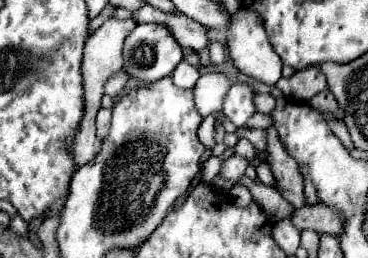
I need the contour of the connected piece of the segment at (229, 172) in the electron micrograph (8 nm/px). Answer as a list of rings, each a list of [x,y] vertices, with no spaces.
[[[231,156],[231,158],[227,158],[227,160],[223,162],[223,166],[221,166],[221,176],[223,176],[225,180],[229,180],[229,182],[237,182],[239,178],[245,176],[247,166],[249,166],[249,162],[247,162],[245,158],[241,158],[241,156]]]

